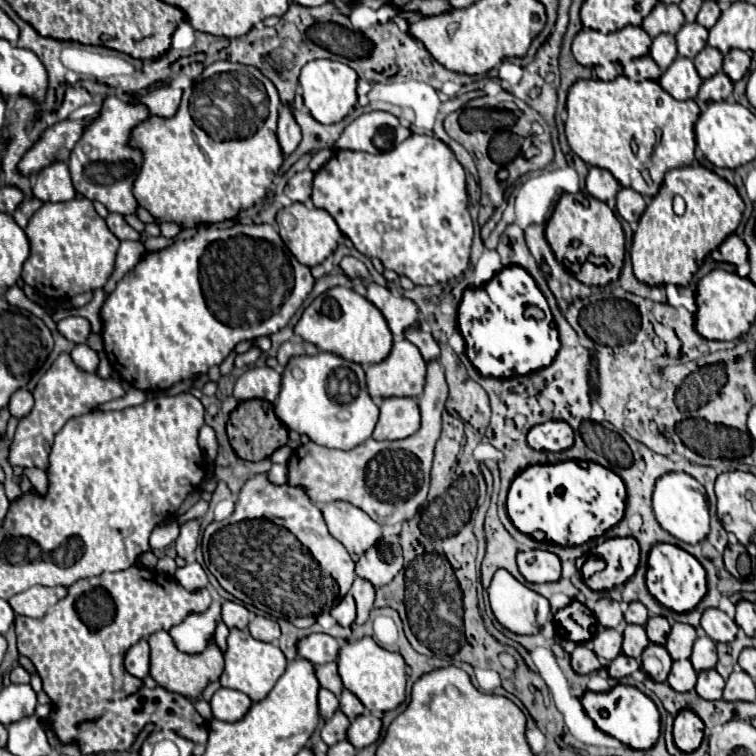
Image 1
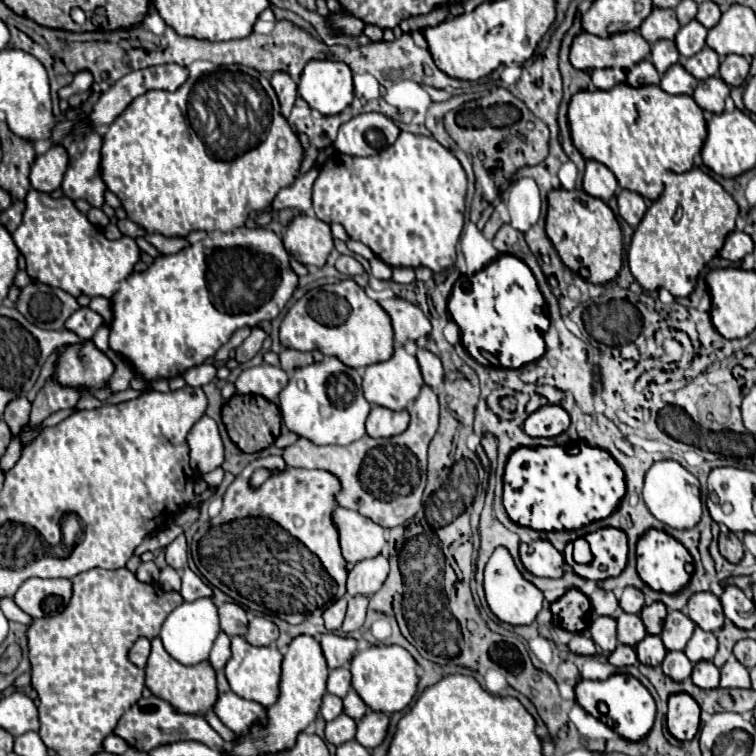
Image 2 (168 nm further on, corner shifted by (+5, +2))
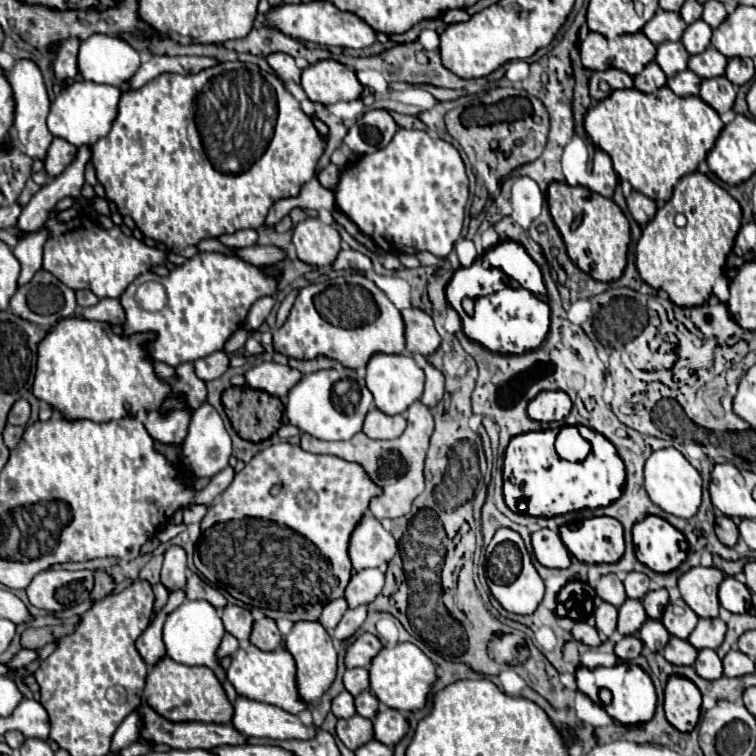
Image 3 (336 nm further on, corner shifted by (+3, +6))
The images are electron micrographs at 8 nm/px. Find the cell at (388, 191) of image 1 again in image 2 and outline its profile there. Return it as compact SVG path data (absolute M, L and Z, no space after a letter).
M402 132L388 150L366 158L336 152L320 170L314 182L312 200L320 220L342 224L352 240L366 244L380 260L394 268L428 266L440 272L456 262L456 244L460 240L466 210L466 172L458 158L432 136Z

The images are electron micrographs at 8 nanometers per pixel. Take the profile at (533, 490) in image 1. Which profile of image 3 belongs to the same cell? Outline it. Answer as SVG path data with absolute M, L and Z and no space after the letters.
M584 428L584 438L594 442L592 452L584 462L568 462L554 450L558 432L559 429L540 430L518 434L510 440L504 454L504 500L512 512L552 518L582 508L604 508L622 496L626 472L612 442Z

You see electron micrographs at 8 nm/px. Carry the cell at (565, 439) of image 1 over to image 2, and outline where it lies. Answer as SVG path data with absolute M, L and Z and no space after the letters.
M546 404L538 408L524 422L524 430L528 436L544 436L544 438L558 436L564 430L568 430L568 426L570 426L568 412L556 404Z

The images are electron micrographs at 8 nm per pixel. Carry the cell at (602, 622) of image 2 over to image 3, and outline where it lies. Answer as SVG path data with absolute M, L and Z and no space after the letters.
M602 602L596 612L594 612L594 620L596 620L596 630L600 634L604 634L606 638L612 636L612 632L616 630L616 618L618 618L618 610L614 606L610 606L608 602Z

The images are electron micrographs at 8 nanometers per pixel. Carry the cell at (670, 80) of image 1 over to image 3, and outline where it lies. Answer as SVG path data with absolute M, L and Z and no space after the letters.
M682 70L674 76L670 76L666 86L678 96L692 96L692 94L698 94L700 78L692 70Z

